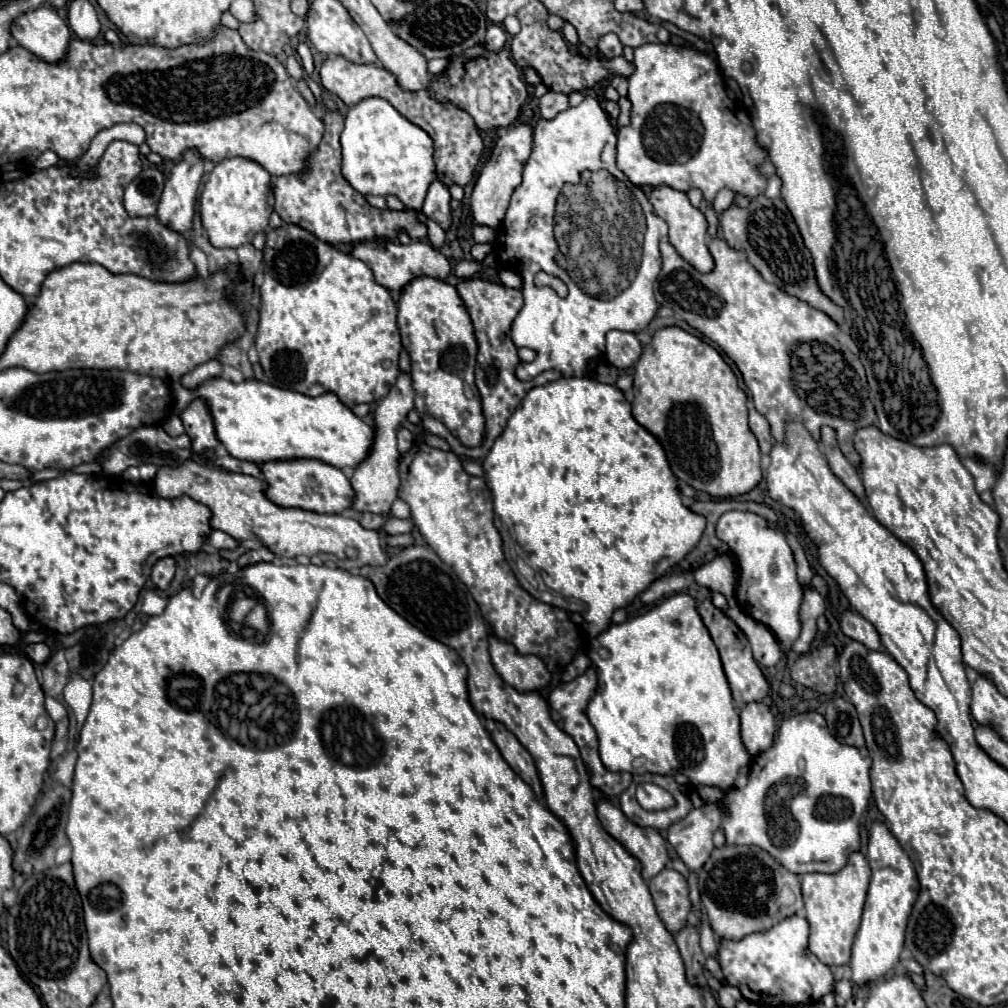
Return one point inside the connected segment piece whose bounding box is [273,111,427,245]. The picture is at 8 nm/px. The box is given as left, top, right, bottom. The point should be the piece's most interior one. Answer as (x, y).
(321, 200)

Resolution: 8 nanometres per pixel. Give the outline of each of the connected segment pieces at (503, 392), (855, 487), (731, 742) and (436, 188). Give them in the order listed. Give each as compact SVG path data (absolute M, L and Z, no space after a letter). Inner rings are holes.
M463 279L457 285L457 291L459 291L461 299L465 301L465 307L471 315L471 321L473 321L473 327L475 327L475 339L477 339L477 345L479 345L475 377L477 377L477 389L481 393L481 401L483 401L483 407L485 407L485 439L481 443L481 447L469 447L467 449L465 445L461 445L461 441L457 441L457 437L449 435L449 431L445 429L445 425L441 421L437 421L433 417L423 417L423 427L425 427L425 431L443 437L451 445L451 451L457 453L459 457L483 459L489 453L493 441L505 429L507 419L513 415L517 405L523 401L525 393L529 393L529 389L533 389L535 385L549 383L562 375L550 370L549 373L545 373L543 377L539 377L535 381L519 381L515 377L515 367L521 363L521 359L517 355L517 347L513 345L509 331L511 331L513 319L517 317L517 313L521 311L521 305L523 305L523 295L521 295L519 289L501 287L501 285L483 281L483 279ZM481 353L485 353L485 369L481 367Z
M823 427L821 429L821 451L827 457L827 463L833 471L833 475L857 497L857 499L865 499L865 489L861 483L861 477L857 473L857 469L845 459L845 455L841 453L837 439L835 439L835 431L831 427Z
M671 595L645 615L611 625L595 639L589 659L599 683L586 714L597 731L599 755L609 771L657 775L679 773L693 785L719 787L723 791L733 787L739 769L749 763L749 753L743 747L739 712L733 707L717 647L709 637L691 595ZM599 647L609 651L609 659L599 655Z
M433 181L429 191L427 191L427 197L425 197L425 203L423 203L423 213L433 219L437 213L451 213L451 195L449 195L449 189L441 183L441 181Z

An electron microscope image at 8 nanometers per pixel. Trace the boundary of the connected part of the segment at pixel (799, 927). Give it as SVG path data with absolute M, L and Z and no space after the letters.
M793 915L765 933L753 933L741 941L721 941L719 959L723 965L723 981L737 987L745 999L757 1005L807 1005L821 1001L833 989L835 979L831 967L807 949L807 937L807 919Z

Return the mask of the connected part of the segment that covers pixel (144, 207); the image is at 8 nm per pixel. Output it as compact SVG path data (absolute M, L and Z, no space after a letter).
M155 167L143 169L125 189L125 209L131 217L155 215L163 193L163 173Z

